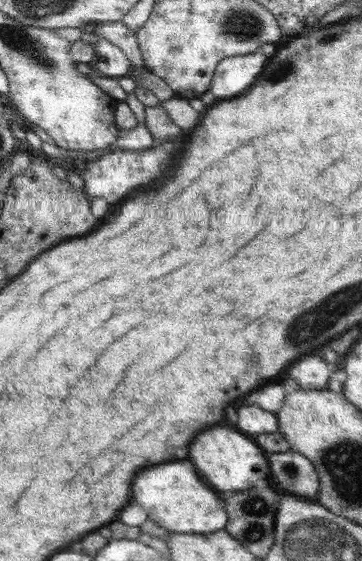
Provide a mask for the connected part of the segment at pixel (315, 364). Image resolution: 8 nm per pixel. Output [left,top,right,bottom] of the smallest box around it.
[288,356,330,389]

